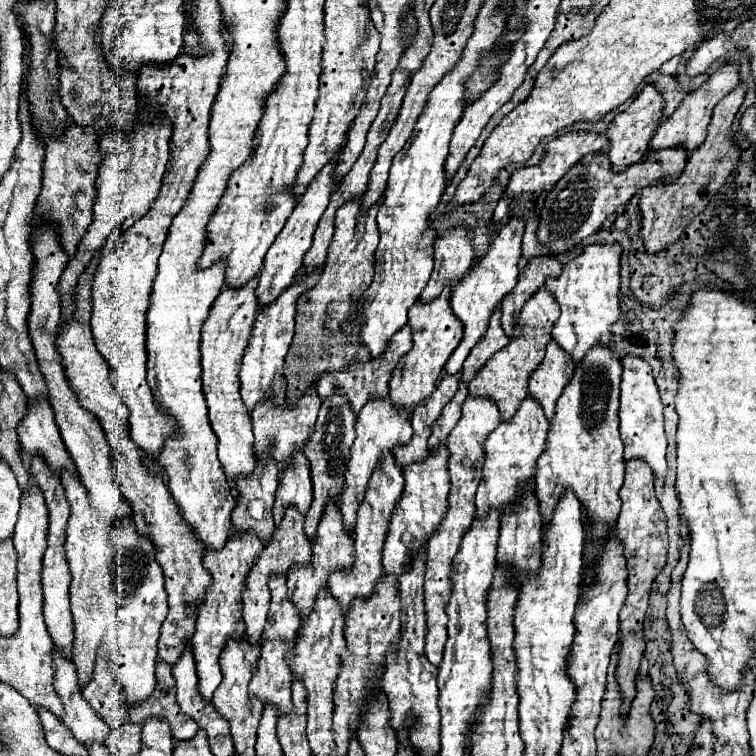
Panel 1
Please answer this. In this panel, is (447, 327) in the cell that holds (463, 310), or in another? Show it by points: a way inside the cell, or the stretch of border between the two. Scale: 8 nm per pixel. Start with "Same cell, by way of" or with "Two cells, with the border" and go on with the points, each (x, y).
Two cells, with the border (451, 355), (458, 347), (459, 341), (462, 340), (463, 336), (462, 323), (455, 319), (451, 311), (451, 289)

